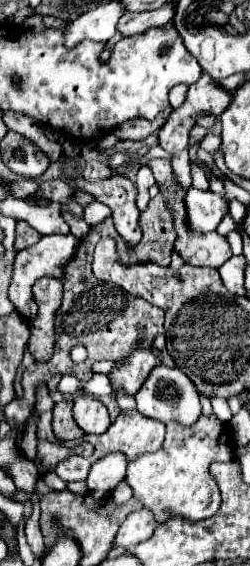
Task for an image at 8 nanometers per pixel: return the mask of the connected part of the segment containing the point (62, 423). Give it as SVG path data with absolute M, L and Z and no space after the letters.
M63 400L63 402L55 404L55 408L53 408L53 432L59 440L83 438L83 430L79 430L79 424L75 422L75 418L71 414L71 406L73 406L73 402Z

